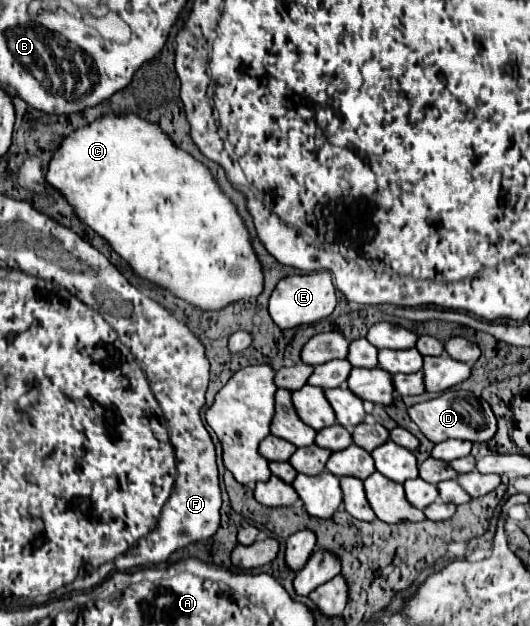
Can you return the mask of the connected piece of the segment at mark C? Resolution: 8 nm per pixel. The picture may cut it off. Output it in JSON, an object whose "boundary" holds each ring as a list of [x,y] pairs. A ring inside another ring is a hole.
{"boundary":[[[109,113],[109,115],[101,115],[99,119],[95,119],[93,123],[87,123],[79,129],[75,129],[71,135],[67,135],[59,147],[53,151],[53,157],[51,157],[51,163],[49,163],[49,169],[47,169],[47,181],[51,187],[55,187],[63,199],[67,199],[67,203],[71,205],[73,213],[77,215],[77,219],[87,225],[89,229],[93,229],[101,239],[105,239],[109,243],[109,247],[135,271],[135,275],[139,275],[141,279],[173,293],[175,297],[187,301],[189,305],[193,305],[195,309],[199,311],[219,311],[231,303],[237,303],[237,301],[243,301],[243,299],[251,299],[251,297],[259,297],[259,293],[263,291],[263,269],[261,269],[261,263],[259,263],[259,257],[251,245],[251,239],[249,239],[249,231],[241,219],[241,215],[237,213],[237,207],[233,205],[231,199],[227,199],[227,195],[221,191],[219,183],[215,181],[213,173],[209,171],[207,165],[203,165],[201,161],[197,161],[193,155],[189,155],[187,151],[179,149],[171,137],[155,123],[135,115],[135,113],[123,113],[123,115],[117,115],[117,113]]]}

